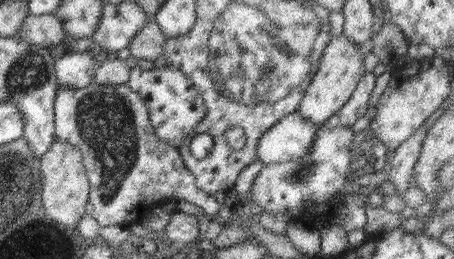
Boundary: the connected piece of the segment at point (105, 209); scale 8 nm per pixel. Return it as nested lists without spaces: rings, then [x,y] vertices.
[[[90,83],[84,88],[68,88],[58,84],[55,113],[55,136],[79,148],[89,180],[86,214],[92,216],[101,227],[130,226],[148,219],[154,208],[168,198],[183,198],[186,202],[202,208],[204,216],[217,217],[222,204],[213,195],[195,185],[195,176],[184,166],[178,146],[166,144],[157,138],[150,122],[150,113],[137,92],[124,84],[101,85]]]

